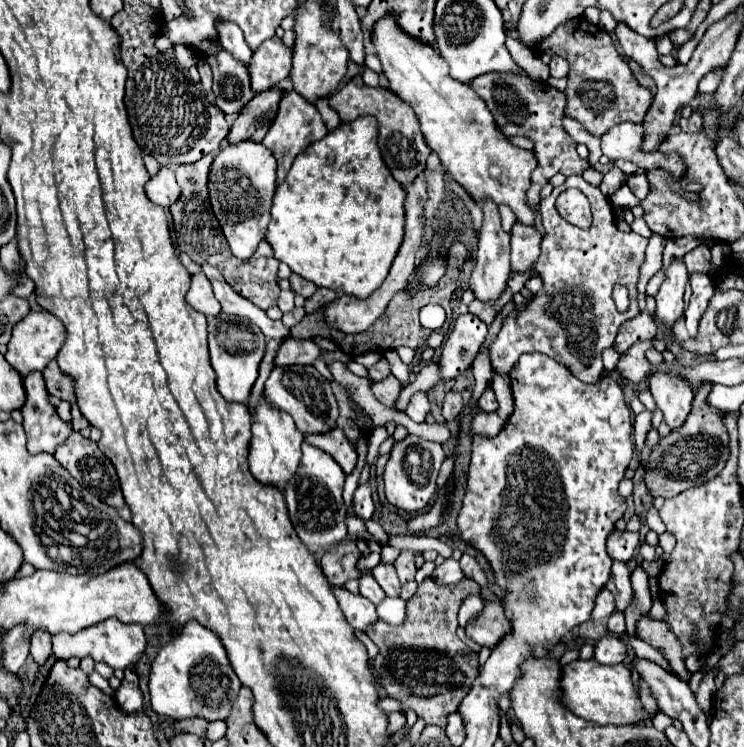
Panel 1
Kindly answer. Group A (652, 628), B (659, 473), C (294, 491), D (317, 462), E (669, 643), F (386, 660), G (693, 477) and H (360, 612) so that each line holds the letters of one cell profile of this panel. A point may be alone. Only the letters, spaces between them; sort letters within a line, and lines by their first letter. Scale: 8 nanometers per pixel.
A E
B G
C D
F
H

